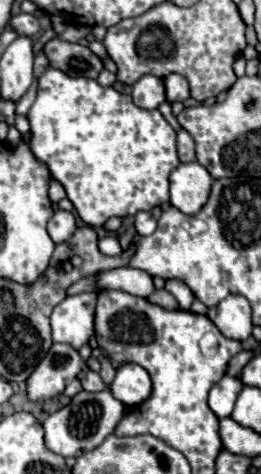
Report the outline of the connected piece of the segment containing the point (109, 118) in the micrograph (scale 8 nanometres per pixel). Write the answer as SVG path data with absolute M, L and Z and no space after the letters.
M46 68L42 72L42 76L38 78L38 96L36 96L36 102L32 104L32 108L28 110L28 122L30 122L30 130L32 130L32 140L30 140L30 148L34 152L34 156L44 162L50 172L52 172L52 178L58 180L64 188L66 188L66 194L68 198L72 200L78 216L92 228L98 228L98 226L104 226L106 220L110 216L134 216L136 212L140 210L150 210L154 206L162 206L164 202L168 202L168 176L170 172L180 164L178 160L178 154L176 154L176 132L172 130L172 126L164 120L164 116L158 112L158 110L144 110L144 108L138 108L134 102L132 102L132 96L126 96L126 94L120 94L116 92L114 88L104 88L100 86L96 80L90 80L90 78L72 78L72 76L66 76L62 70L56 70L56 68Z

